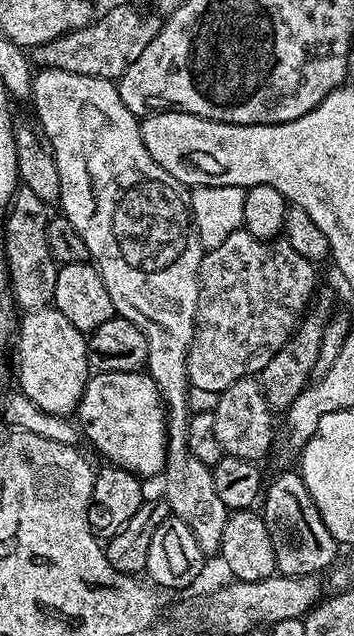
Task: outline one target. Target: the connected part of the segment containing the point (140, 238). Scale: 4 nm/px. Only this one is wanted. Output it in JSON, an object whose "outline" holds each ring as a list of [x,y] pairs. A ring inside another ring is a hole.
{"outline":[[[43,68],[32,77],[29,98],[31,102],[35,101],[34,117],[57,160],[57,176],[61,176],[58,205],[63,206],[62,217],[67,218],[69,224],[77,228],[77,236],[85,240],[88,259],[99,269],[101,280],[105,280],[116,315],[137,324],[145,336],[145,370],[157,384],[167,412],[167,464],[161,475],[164,480],[162,493],[171,506],[172,515],[189,524],[204,555],[218,555],[221,532],[225,530],[229,511],[217,496],[212,467],[201,464],[201,460],[189,452],[187,443],[187,353],[195,331],[199,265],[205,253],[195,231],[195,218],[191,215],[191,190],[169,176],[169,172],[149,156],[149,148],[145,148],[141,140],[140,119],[125,108],[119,87],[112,79]]]}

